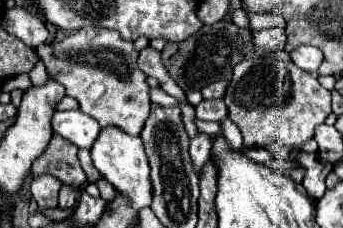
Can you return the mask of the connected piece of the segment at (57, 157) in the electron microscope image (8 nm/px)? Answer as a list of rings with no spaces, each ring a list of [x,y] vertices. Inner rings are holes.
[[[54,135],[44,155],[40,155],[40,159],[32,165],[32,177],[52,175],[64,185],[84,185],[86,173],[80,167],[76,151],[78,147],[74,143]]]

